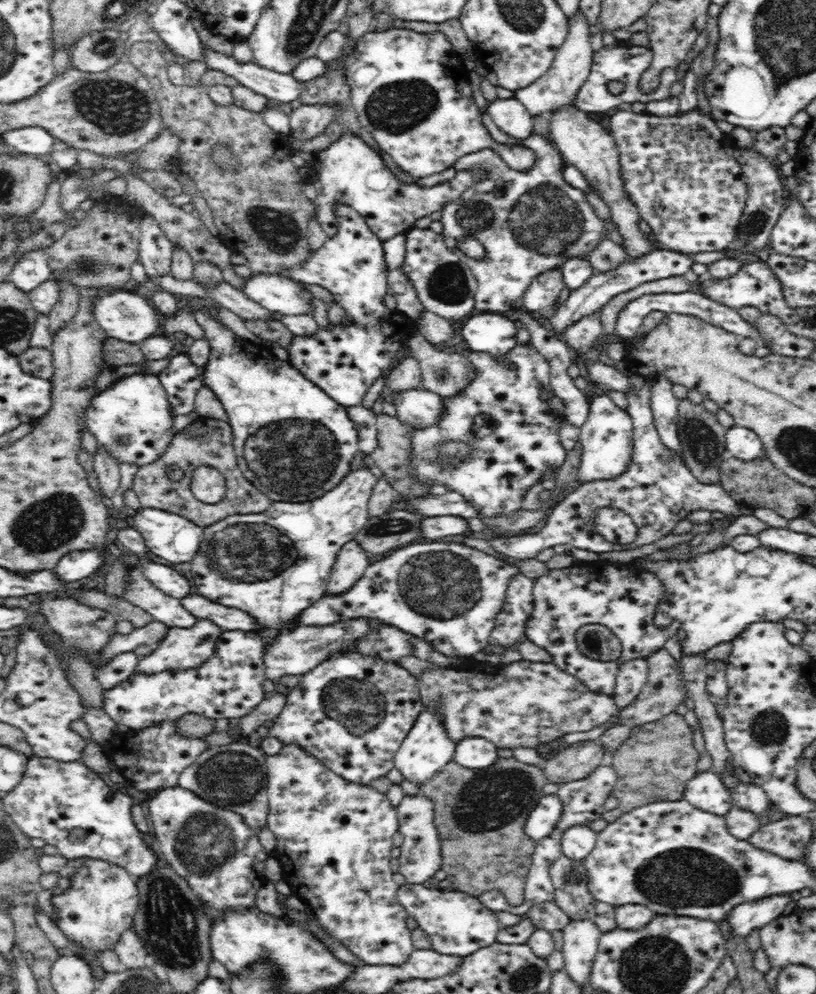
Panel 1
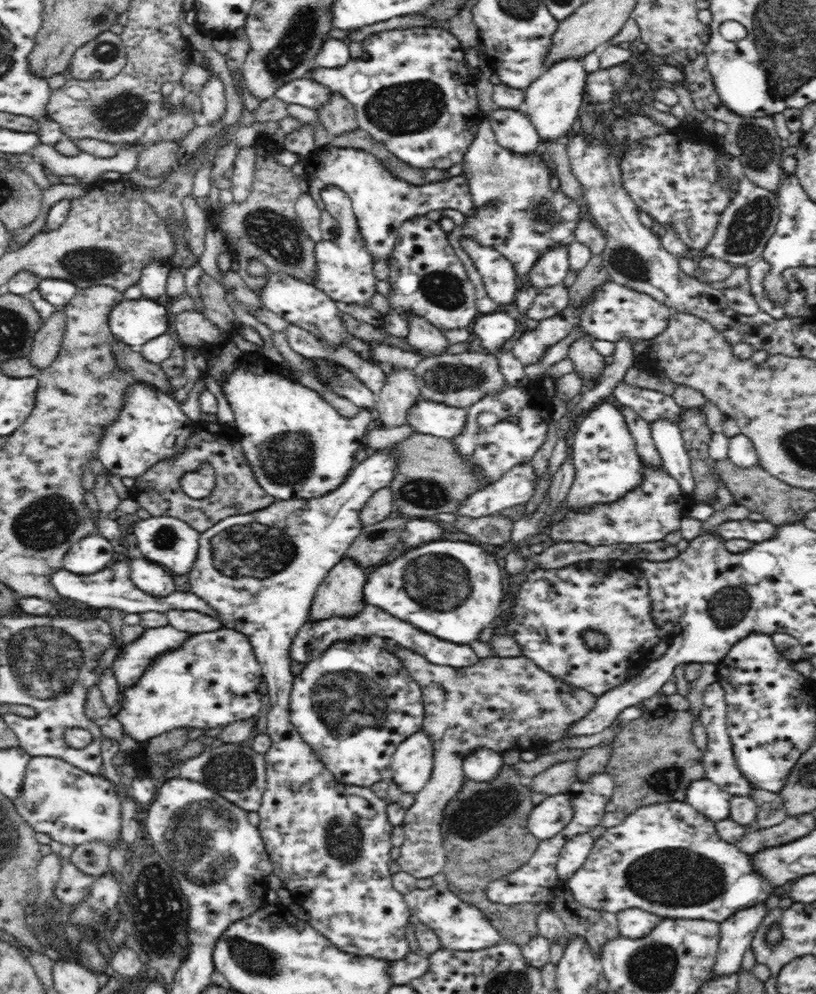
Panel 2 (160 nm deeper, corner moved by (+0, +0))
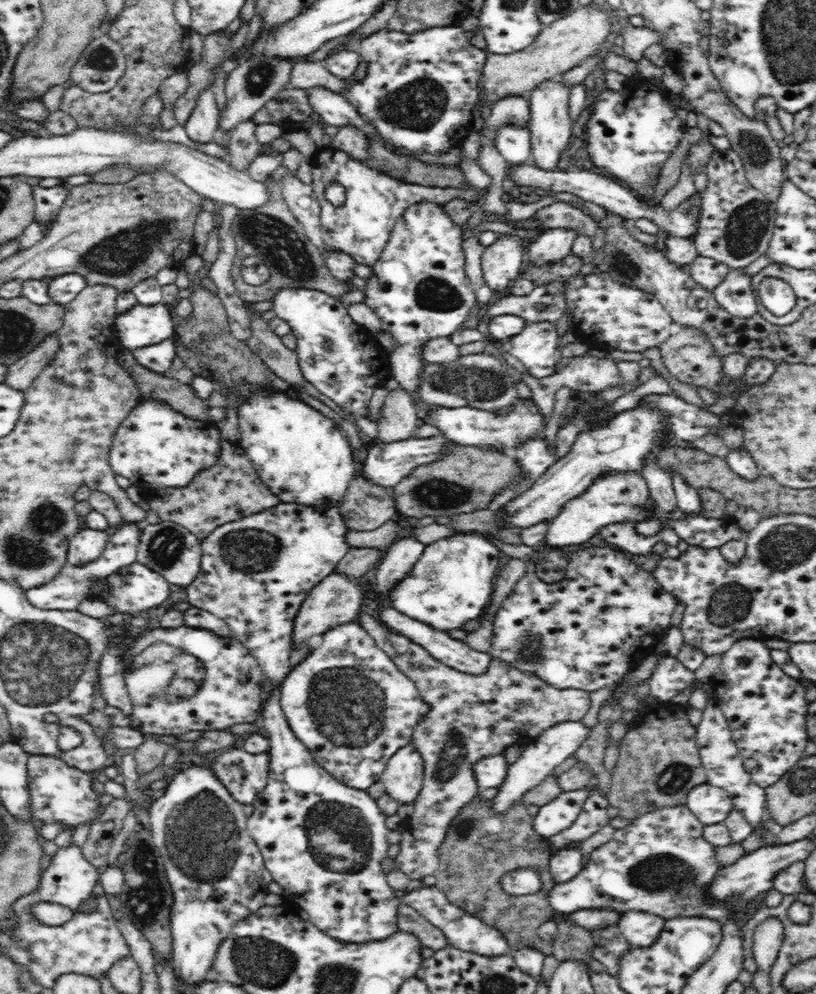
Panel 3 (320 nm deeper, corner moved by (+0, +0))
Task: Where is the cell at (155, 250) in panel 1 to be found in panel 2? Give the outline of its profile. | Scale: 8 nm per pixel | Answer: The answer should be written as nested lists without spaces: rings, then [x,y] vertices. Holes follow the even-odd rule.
[[[156,260],[142,268],[140,280],[137,282],[143,298],[159,301],[167,292],[167,278],[174,265],[168,260]]]

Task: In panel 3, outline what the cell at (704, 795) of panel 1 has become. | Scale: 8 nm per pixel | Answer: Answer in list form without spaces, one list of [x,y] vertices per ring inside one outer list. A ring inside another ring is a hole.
[[[707,782],[694,786],[688,792],[685,805],[704,825],[718,824],[732,812],[733,804],[728,793]]]

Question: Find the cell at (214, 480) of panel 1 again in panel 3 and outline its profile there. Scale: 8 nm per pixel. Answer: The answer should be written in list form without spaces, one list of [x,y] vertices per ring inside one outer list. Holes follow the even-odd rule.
[[[142,400],[123,420],[113,436],[108,461],[116,474],[125,476],[136,486],[167,488],[188,486],[200,472],[214,466],[220,458],[221,434],[214,424],[184,416],[160,400]]]

